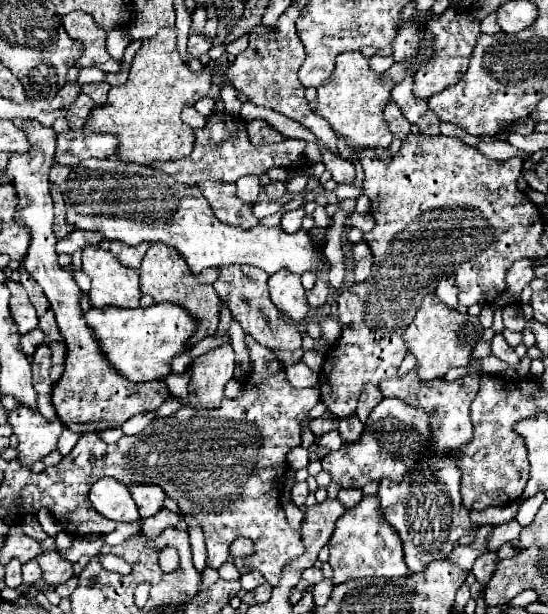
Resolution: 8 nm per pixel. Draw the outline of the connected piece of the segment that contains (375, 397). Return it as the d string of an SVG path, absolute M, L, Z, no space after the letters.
M367 385L367 389L363 389L363 393L361 393L361 397L359 397L359 405L357 405L357 417L359 417L359 421L361 421L363 425L367 425L369 413L371 413L373 407L375 407L377 403L381 403L381 401L383 401L383 395L379 393L377 387Z

